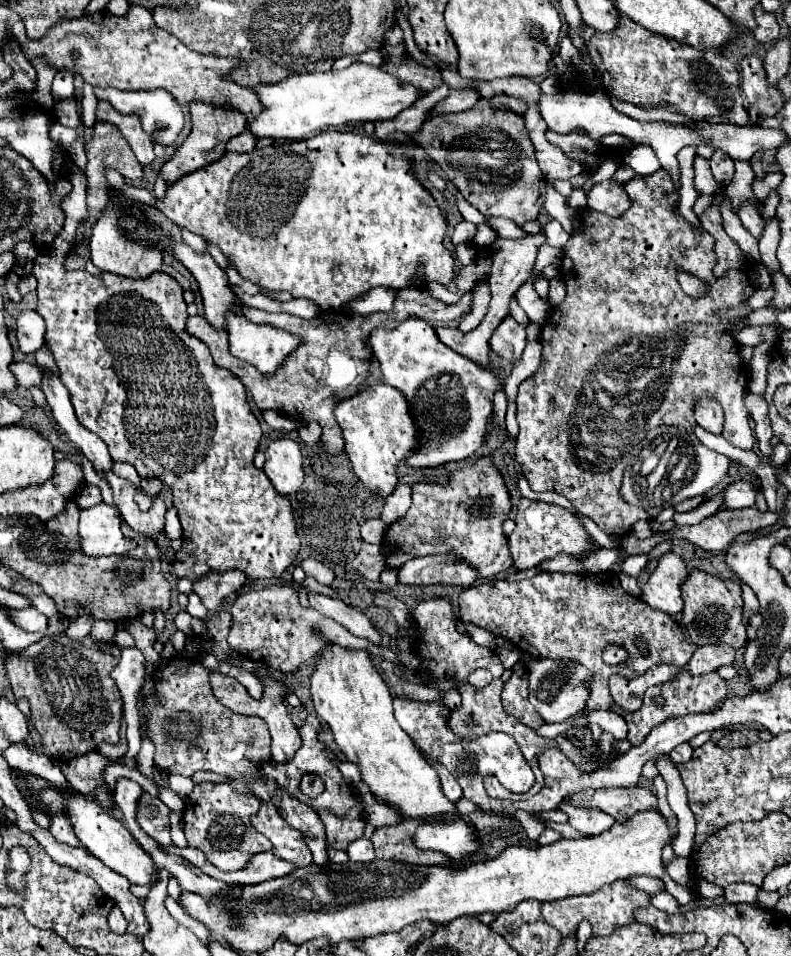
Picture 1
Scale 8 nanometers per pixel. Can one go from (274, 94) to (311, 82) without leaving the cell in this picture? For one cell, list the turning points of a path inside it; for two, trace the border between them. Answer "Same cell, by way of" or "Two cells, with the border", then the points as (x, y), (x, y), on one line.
Same cell, by way of (292, 89)

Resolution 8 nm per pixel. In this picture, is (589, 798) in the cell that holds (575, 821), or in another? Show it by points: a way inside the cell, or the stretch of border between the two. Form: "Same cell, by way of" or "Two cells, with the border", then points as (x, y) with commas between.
Two cells, with the border (564, 803), (573, 805), (575, 808), (598, 810), (599, 812), (608, 813), (608, 815), (614, 817), (614, 819), (617, 822)

